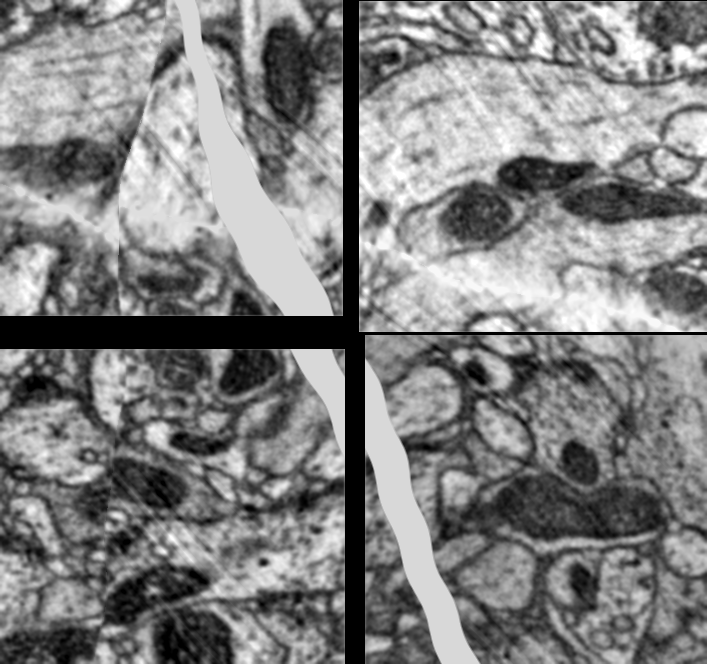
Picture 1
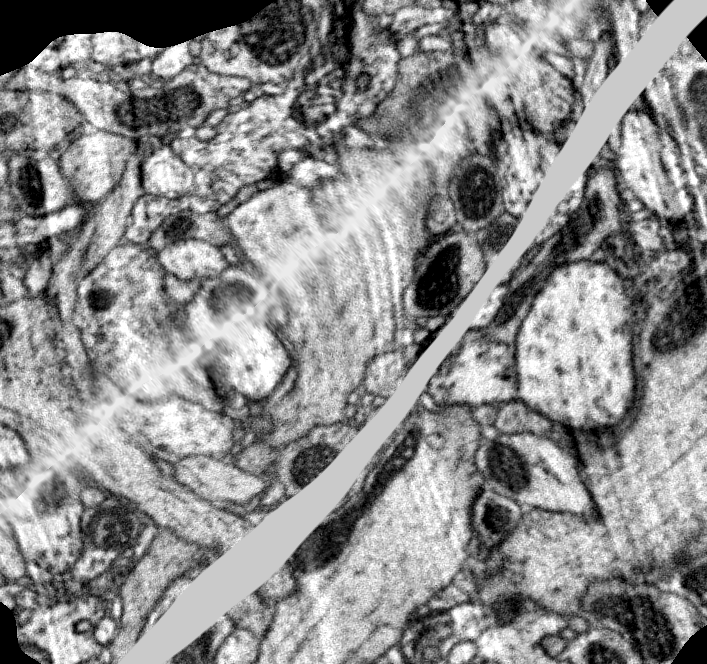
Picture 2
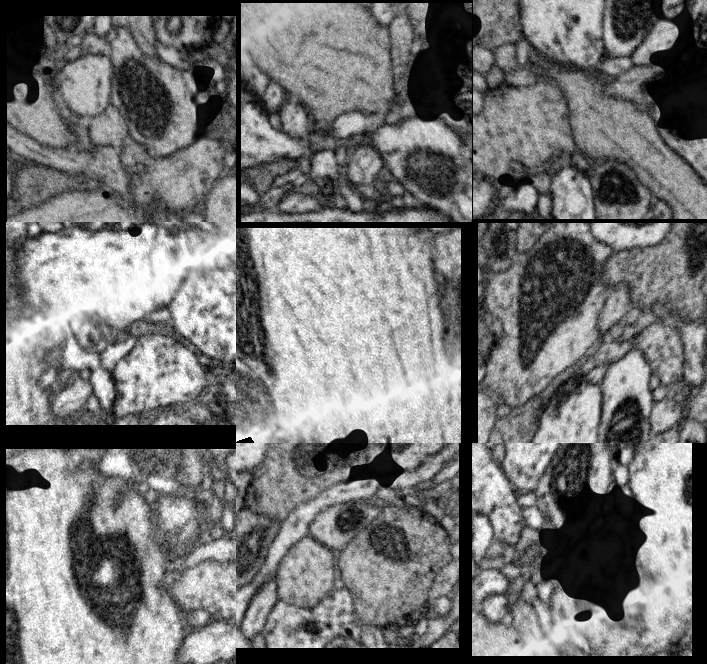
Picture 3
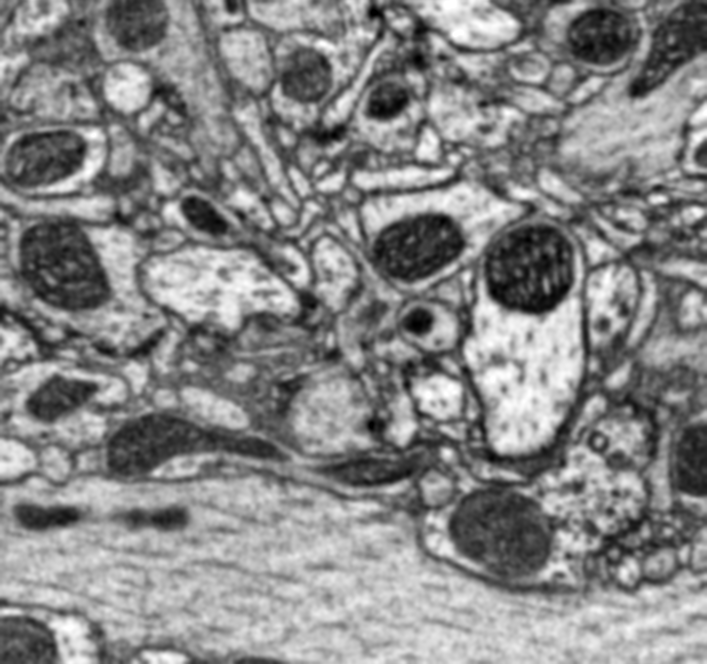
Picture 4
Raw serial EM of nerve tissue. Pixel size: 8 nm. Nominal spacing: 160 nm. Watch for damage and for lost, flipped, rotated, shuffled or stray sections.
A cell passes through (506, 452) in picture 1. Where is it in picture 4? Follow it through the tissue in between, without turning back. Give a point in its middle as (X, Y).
(337, 275)

